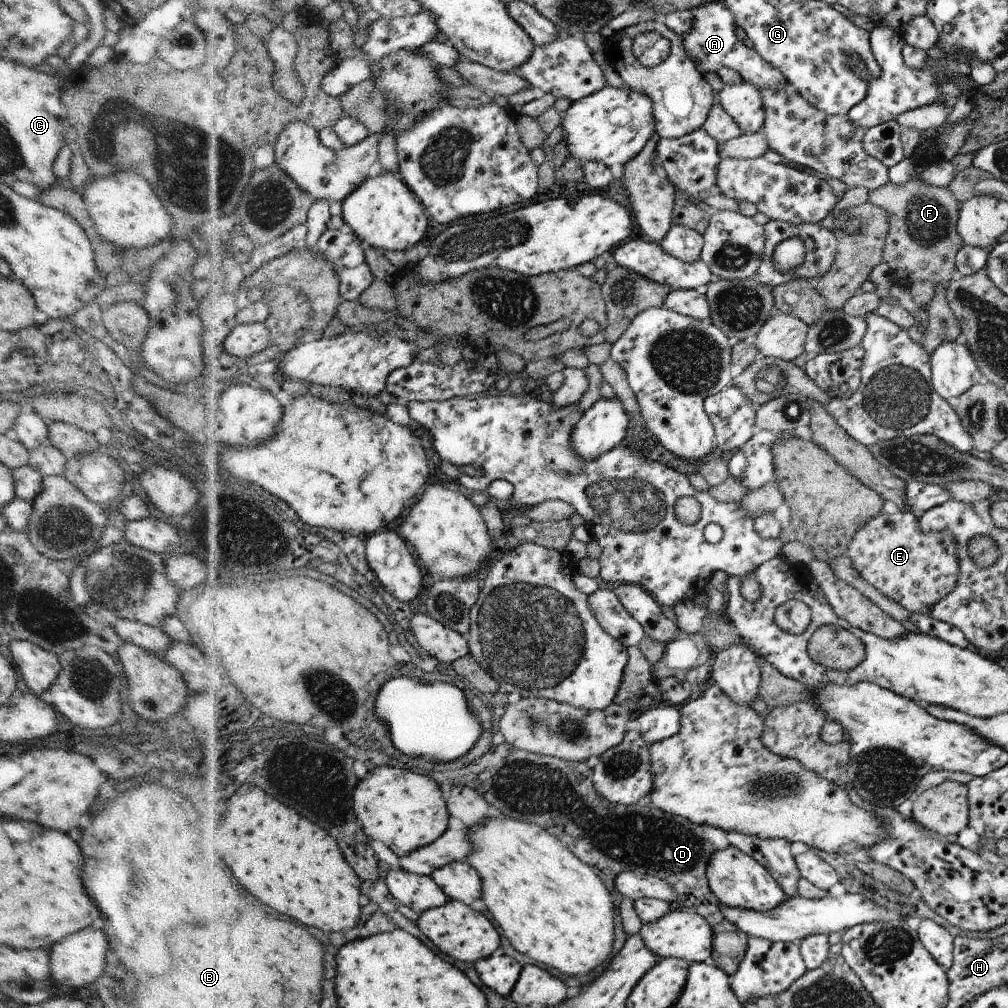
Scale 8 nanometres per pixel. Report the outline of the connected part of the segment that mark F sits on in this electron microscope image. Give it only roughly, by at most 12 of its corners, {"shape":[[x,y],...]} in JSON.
{"shape":[[918,177],[867,201],[890,218],[894,283],[948,282],[960,203]]}

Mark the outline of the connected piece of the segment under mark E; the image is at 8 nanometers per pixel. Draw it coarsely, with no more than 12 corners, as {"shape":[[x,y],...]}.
{"shape":[[880,513],[846,552],[913,617],[954,592],[954,536]]}

